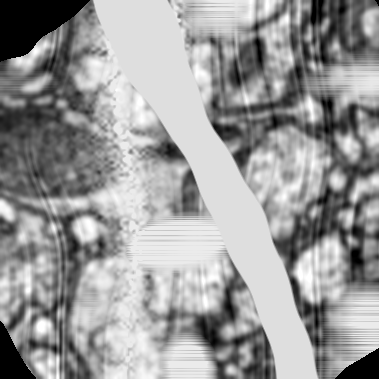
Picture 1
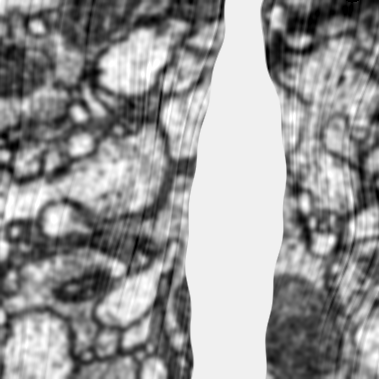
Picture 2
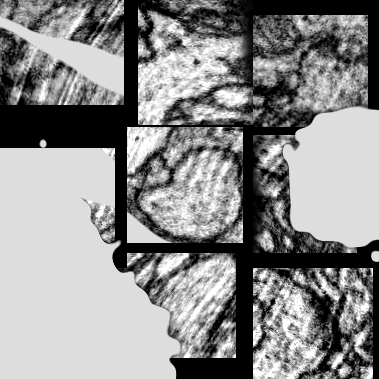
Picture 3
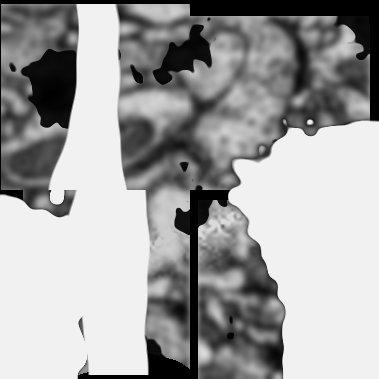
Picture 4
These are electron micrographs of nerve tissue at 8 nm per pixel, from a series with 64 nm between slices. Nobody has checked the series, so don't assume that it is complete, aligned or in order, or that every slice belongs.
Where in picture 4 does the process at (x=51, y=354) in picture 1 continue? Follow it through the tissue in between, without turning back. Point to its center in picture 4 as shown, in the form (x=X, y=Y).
(x=361, y=109)

